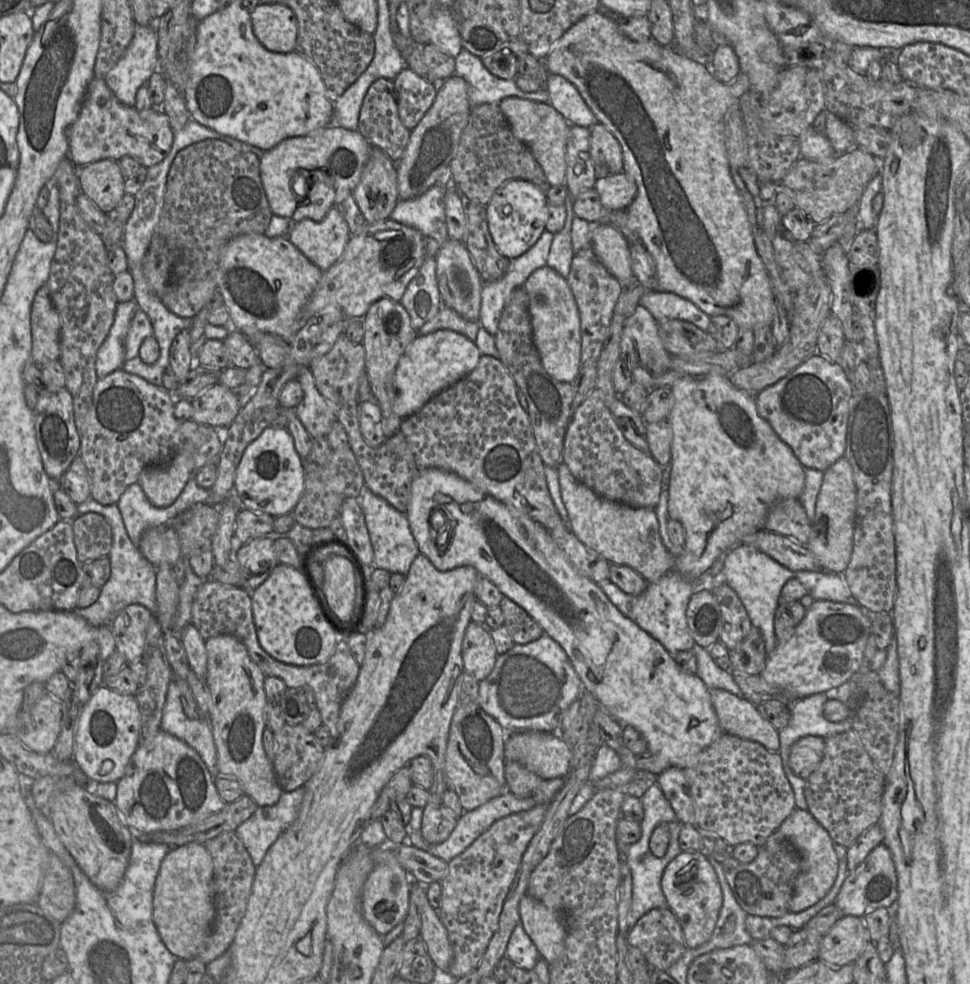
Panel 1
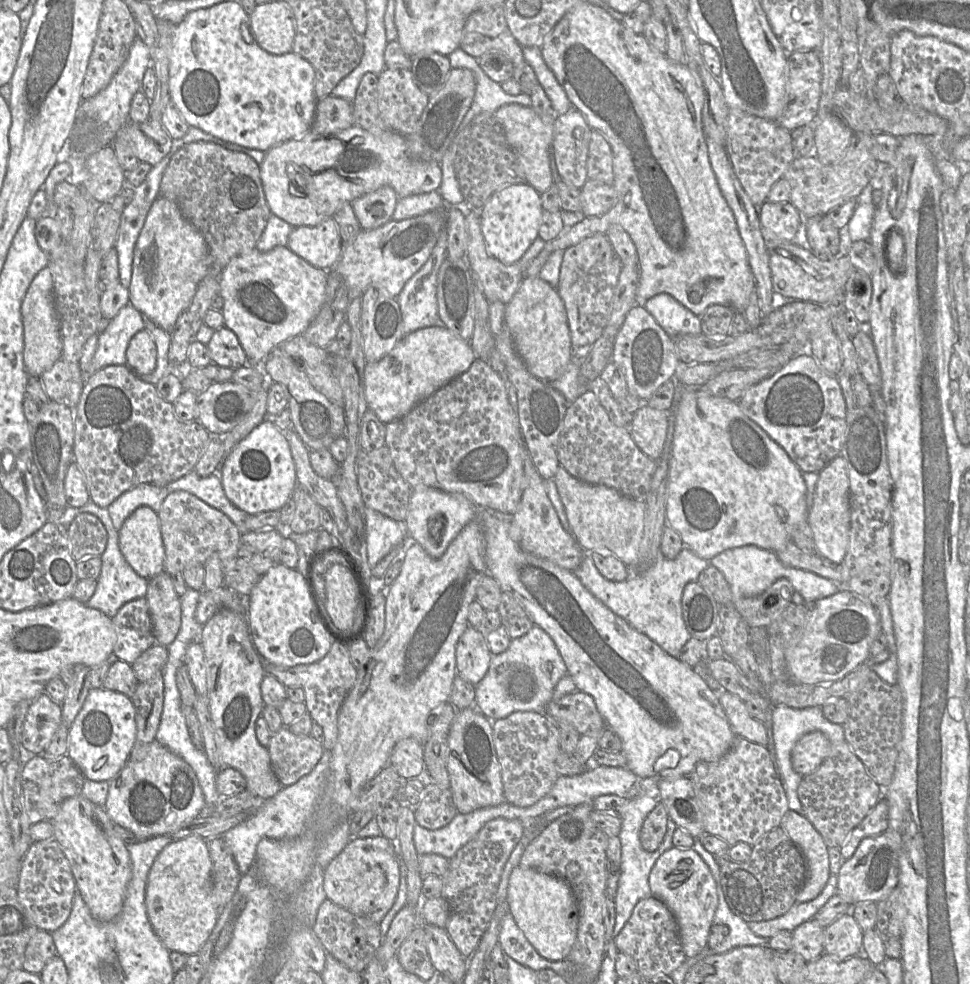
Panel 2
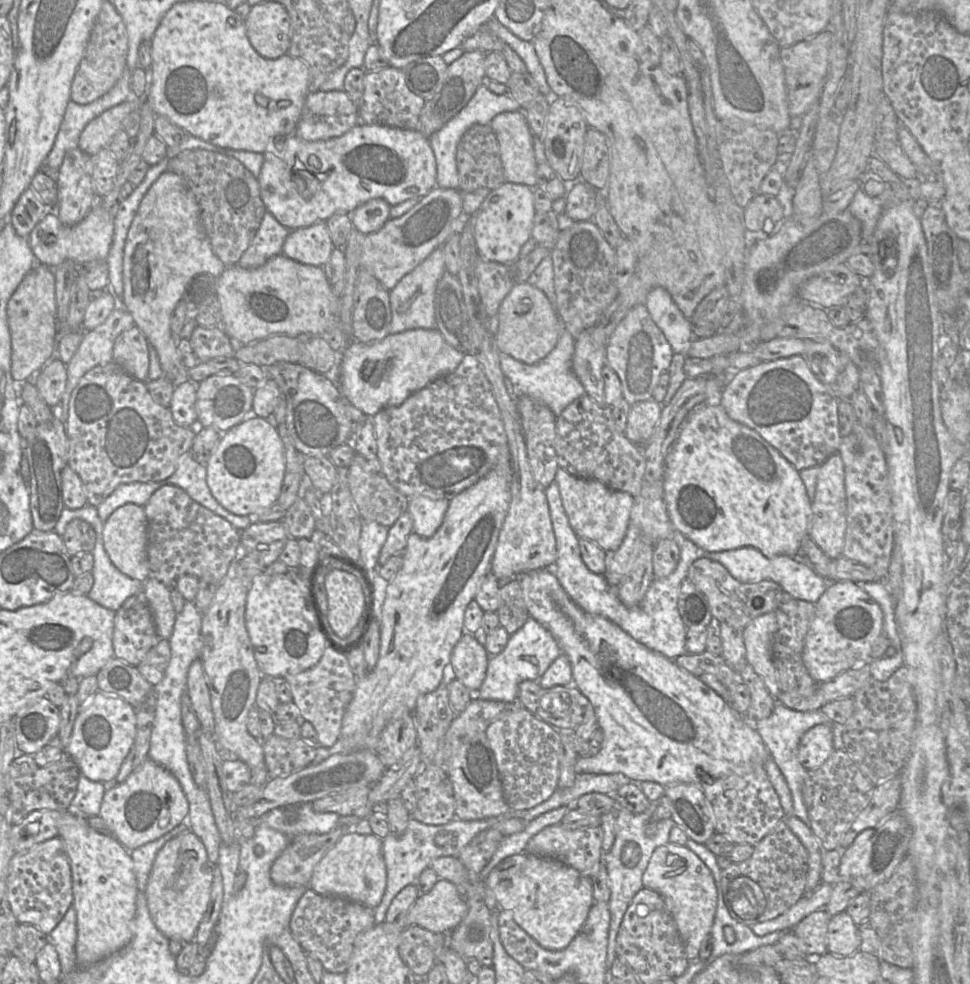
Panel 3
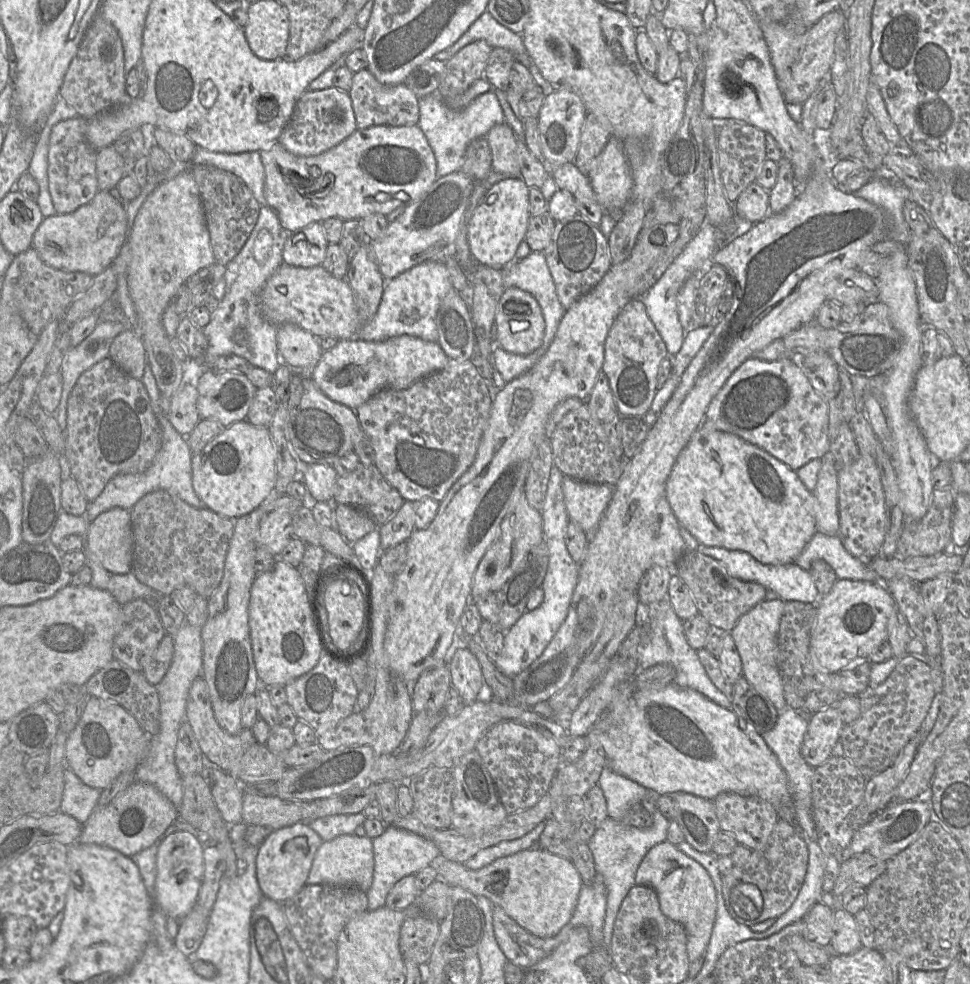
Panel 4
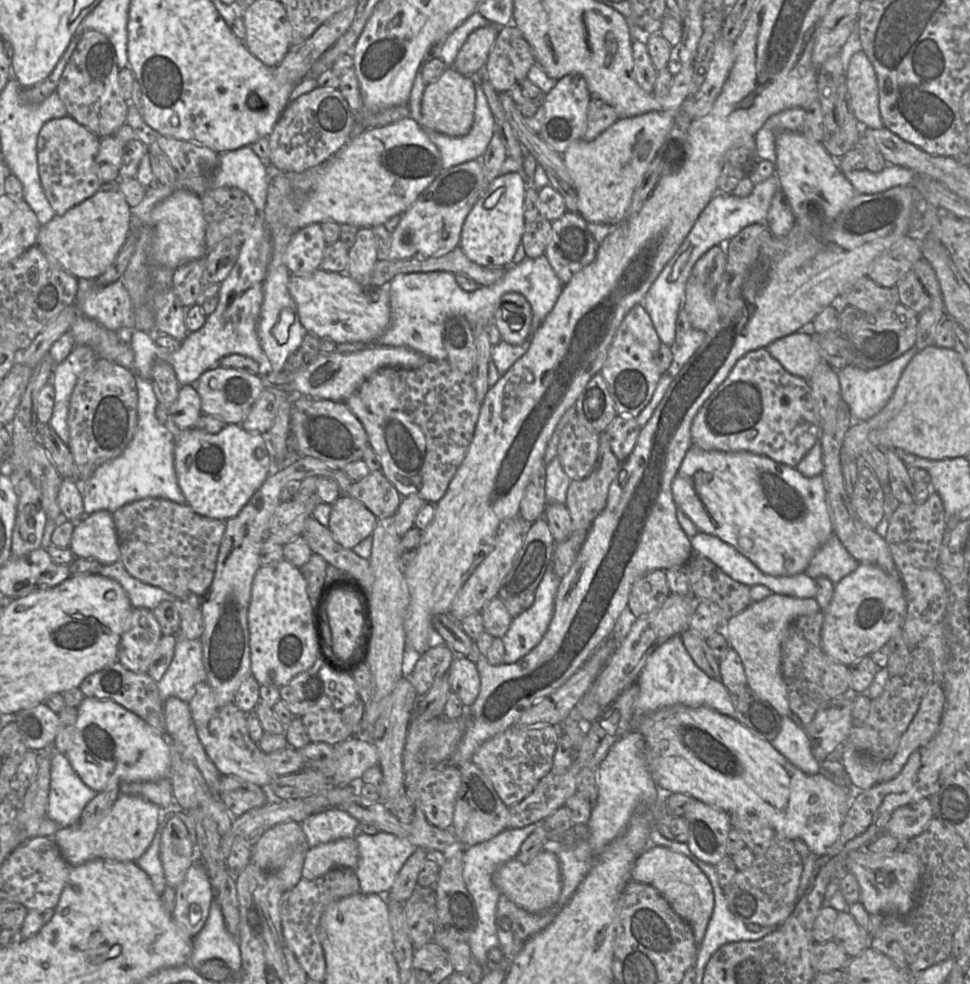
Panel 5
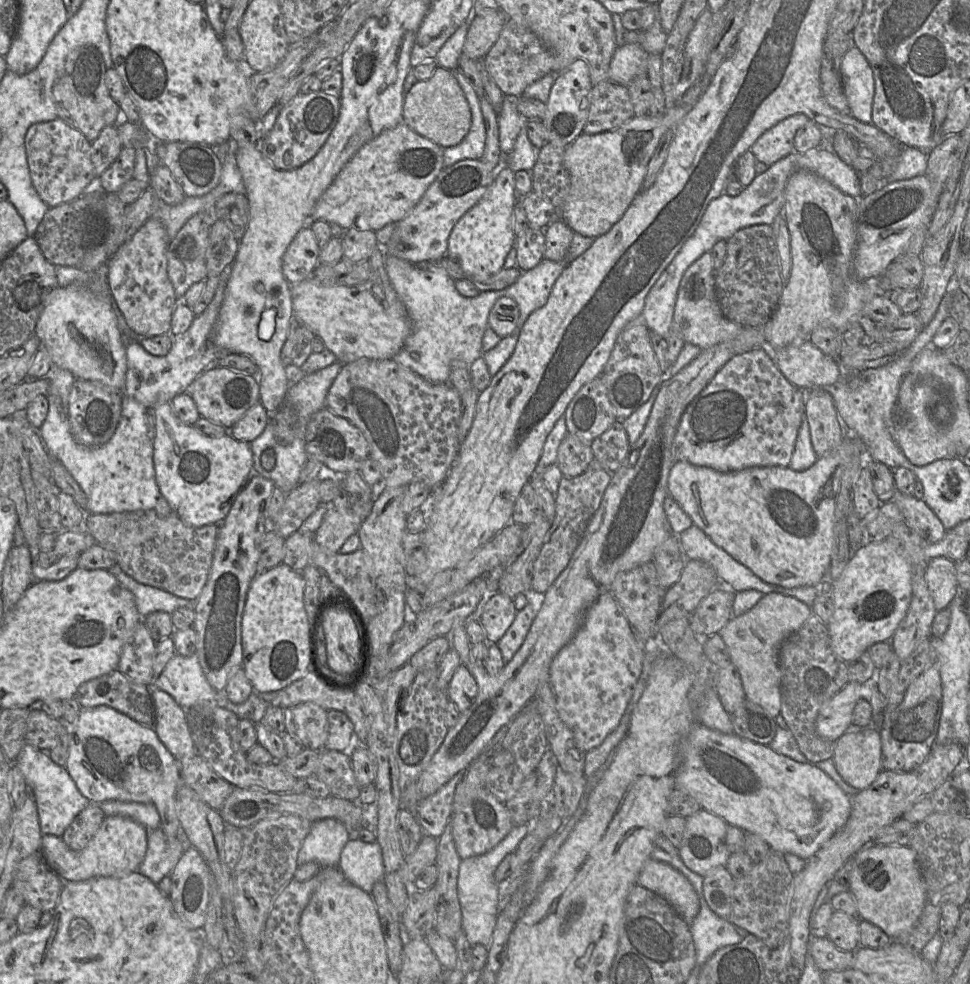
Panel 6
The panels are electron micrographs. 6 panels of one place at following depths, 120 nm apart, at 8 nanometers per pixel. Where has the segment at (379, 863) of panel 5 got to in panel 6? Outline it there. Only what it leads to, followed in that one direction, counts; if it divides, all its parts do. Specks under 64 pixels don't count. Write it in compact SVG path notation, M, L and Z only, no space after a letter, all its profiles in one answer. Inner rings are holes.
M349 839L342 849L338 867L351 883L370 894L374 884L377 881L383 881L384 877L384 864L381 846L376 841L366 843L360 839Z

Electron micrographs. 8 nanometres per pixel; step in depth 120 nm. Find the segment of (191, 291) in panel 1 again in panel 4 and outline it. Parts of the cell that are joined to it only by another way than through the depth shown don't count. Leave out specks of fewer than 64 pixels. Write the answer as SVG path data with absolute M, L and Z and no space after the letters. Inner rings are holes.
M198 164L192 168L191 174L199 188L215 260L227 266L249 239L257 223L261 205L245 182L231 172Z

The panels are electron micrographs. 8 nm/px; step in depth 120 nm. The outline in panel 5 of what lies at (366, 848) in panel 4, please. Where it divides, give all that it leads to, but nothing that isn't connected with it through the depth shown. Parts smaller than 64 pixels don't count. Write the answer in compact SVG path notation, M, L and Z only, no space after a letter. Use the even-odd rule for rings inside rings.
M354 838L321 844L308 850L302 868L302 879L315 880L333 869L354 870L358 861L358 843Z

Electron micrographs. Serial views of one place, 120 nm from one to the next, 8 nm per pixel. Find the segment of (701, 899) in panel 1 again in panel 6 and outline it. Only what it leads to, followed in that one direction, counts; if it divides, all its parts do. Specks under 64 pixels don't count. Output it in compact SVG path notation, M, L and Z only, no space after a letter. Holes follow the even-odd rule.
M649 858L637 884L667 900L690 926L700 910L700 900L689 880L672 866Z

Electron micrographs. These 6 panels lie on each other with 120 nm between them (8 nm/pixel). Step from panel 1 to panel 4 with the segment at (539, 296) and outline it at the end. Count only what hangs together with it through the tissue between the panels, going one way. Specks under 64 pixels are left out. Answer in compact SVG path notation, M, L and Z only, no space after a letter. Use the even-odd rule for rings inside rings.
M506 288L499 299L494 323L497 325L496 345L504 350L528 355L538 349L545 334L545 321L537 300L527 291L520 288Z

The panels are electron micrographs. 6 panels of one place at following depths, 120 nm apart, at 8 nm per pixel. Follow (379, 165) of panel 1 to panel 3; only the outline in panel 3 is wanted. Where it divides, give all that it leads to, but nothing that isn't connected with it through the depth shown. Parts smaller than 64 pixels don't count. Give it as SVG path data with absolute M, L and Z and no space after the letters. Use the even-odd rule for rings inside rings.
M381 198L371 199L351 212L353 227L364 235L374 233L390 219L391 206Z

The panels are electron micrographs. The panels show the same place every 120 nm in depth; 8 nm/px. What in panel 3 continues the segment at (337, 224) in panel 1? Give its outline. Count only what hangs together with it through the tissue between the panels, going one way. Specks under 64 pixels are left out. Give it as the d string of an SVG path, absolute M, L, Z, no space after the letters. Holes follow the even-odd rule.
M326 222L291 230L282 254L302 264L323 267L334 248Z

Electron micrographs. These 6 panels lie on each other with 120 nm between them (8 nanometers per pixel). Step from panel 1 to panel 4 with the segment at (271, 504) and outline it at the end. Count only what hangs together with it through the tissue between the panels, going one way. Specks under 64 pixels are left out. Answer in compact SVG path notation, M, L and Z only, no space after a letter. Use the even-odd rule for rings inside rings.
M246 419L223 428L221 433L191 458L193 489L205 507L229 519L238 519L258 508L275 488L276 448L268 427L252 425Z

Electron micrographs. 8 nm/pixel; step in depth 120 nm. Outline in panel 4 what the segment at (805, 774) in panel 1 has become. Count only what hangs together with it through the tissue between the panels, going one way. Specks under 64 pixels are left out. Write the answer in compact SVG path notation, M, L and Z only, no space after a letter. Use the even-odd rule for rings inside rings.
M836 706L812 714L801 746L801 755L809 766L816 768L832 756L843 727Z

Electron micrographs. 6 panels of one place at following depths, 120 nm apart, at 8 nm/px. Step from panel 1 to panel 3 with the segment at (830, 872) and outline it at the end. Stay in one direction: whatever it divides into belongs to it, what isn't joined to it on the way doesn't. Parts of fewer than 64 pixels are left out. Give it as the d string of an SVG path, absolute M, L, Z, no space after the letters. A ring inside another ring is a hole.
M795 815L785 816L787 826L798 837L808 853L808 873L805 895L813 892L822 882L822 847L819 840L806 825Z

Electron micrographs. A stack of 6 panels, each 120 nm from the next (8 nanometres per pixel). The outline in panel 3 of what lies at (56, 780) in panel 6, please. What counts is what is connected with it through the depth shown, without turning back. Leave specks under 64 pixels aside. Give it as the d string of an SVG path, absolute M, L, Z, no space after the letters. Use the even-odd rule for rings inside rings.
M80 775L77 790L68 811L82 814L85 817L98 815L108 785Z

